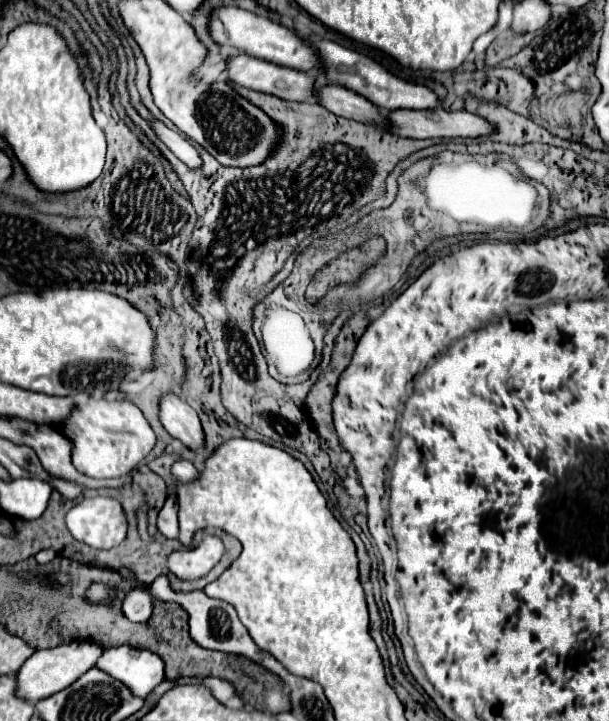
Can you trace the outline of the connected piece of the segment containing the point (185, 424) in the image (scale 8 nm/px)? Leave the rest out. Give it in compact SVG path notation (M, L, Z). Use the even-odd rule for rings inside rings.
M175 394L163 396L159 416L161 416L161 424L165 426L165 430L173 438L181 440L189 450L203 448L205 434L203 434L199 416L179 396L175 396Z

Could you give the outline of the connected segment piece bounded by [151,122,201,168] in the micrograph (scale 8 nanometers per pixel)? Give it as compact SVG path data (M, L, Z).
M153 122L151 126L153 126L153 130L157 132L157 136L169 146L169 150L171 150L181 162L185 162L189 168L201 168L201 158L199 158L197 150L195 150L183 136L179 136L179 134L173 132L173 130L169 130L163 122Z

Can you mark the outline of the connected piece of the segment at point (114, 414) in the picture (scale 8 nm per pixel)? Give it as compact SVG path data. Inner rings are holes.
M91 398L87 404L79 404L71 418L61 426L63 434L73 440L73 466L83 472L89 478L103 480L103 478L119 478L131 470L137 468L137 464L153 450L155 446L155 434L145 420L143 412L129 400L103 400L103 398Z

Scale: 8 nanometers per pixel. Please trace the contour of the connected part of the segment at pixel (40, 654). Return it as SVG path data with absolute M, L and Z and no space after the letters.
M69 642L51 650L35 650L35 654L21 666L17 674L17 694L29 702L39 702L67 686L71 686L79 676L95 666L103 654L103 648L95 642Z

